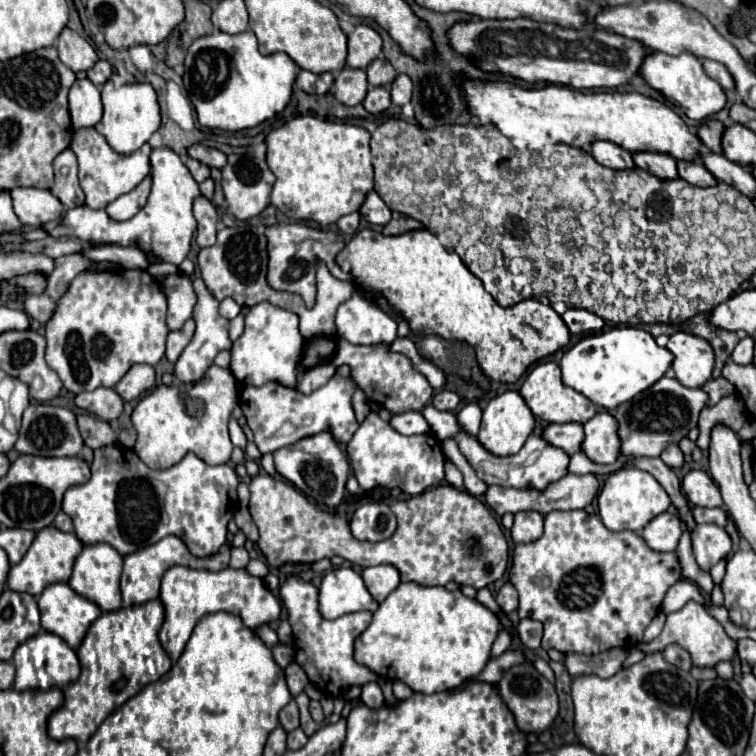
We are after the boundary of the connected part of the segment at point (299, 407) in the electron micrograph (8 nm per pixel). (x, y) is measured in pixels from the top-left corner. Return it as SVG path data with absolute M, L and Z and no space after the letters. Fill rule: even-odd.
M334 376L328 384L314 390L310 396L304 396L296 392L294 388L280 386L278 382L270 382L264 386L244 386L240 396L240 406L246 418L247 424L254 435L254 444L260 448L262 454L276 452L278 448L290 446L300 438L314 436L320 432L332 432L336 442L346 444L356 428L356 416L352 408L352 394L356 390L356 384L352 378Z

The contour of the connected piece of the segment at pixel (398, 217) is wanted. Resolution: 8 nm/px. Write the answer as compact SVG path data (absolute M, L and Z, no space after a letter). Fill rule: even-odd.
M394 212L392 220L384 226L382 232L386 236L398 236L398 234L404 234L404 232L410 232L410 230L420 230L420 228L424 228L424 226L418 220L414 220L410 216L404 216L400 212Z

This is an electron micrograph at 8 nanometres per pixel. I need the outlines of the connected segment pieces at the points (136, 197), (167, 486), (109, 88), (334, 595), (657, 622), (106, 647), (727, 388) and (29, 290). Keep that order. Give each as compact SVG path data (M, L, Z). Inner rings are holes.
M146 176L132 192L116 198L114 202L110 202L106 206L108 216L112 216L112 220L130 220L146 204L146 198L150 194L150 186L152 186L152 178Z
M108 446L94 450L90 468L92 478L86 484L68 488L62 504L82 544L104 542L126 556L174 534L184 540L194 556L204 558L218 552L226 542L226 526L238 506L236 488L240 482L232 466L210 466L188 452L168 470L152 470L132 450ZM166 504L172 504L172 518L166 512Z
M108 80L102 86L102 104L104 104L104 116L96 124L96 130L108 140L108 144L118 154L132 154L142 144L146 144L150 136L160 128L160 106L158 106L156 92L150 84L114 86Z
M334 568L326 572L320 586L320 614L328 620L340 618L344 614L370 610L374 612L378 602L366 590L362 576L350 568Z
M660 612L654 616L654 620L650 622L650 626L644 630L644 642L650 642L654 640L660 632L662 632L662 626L664 626L664 620L666 620L666 614Z
M150 600L140 606L106 612L90 626L86 638L76 652L80 658L82 674L76 682L64 688L64 706L58 708L48 720L48 734L54 740L72 738L80 744L86 744L110 712L120 708L144 686L156 682L164 672L168 672L170 658L158 642L158 630L162 622L162 602ZM146 660L162 660L162 672L158 674L160 666L146 664Z
M720 376L720 378L716 378L716 380L710 380L708 384L704 384L704 388L702 388L702 390L710 396L708 406L718 404L718 402L720 402L720 398L724 398L724 396L732 396L732 394L736 394L736 388L734 388L728 380L724 380L722 376Z
M32 274L32 276L16 276L16 280L10 280L16 286L26 288L26 294L40 294L46 288L46 278L40 274Z

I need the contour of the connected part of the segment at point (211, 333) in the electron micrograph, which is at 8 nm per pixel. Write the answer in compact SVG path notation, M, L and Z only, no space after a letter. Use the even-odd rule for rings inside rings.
M194 278L194 292L198 296L198 302L194 306L196 332L194 332L192 342L180 354L180 358L176 362L176 368L174 368L174 376L180 382L196 382L196 380L200 380L206 374L206 370L212 366L212 360L216 358L216 354L222 352L222 350L228 350L232 346L232 340L228 336L228 320L218 314L218 300L208 292L202 278Z

